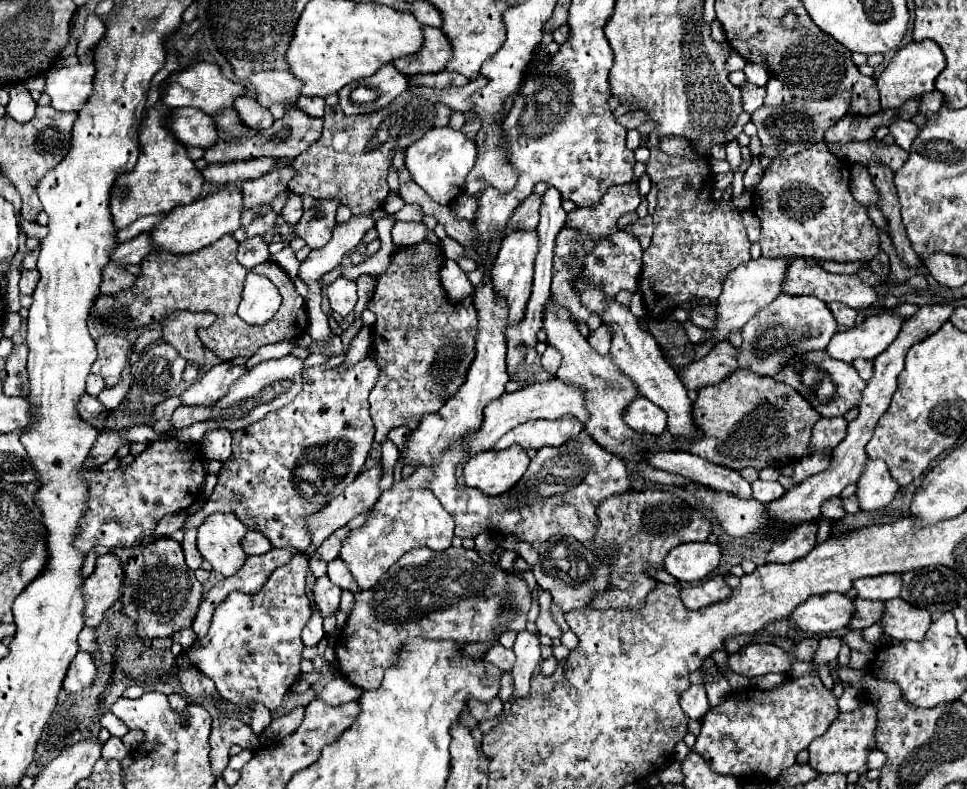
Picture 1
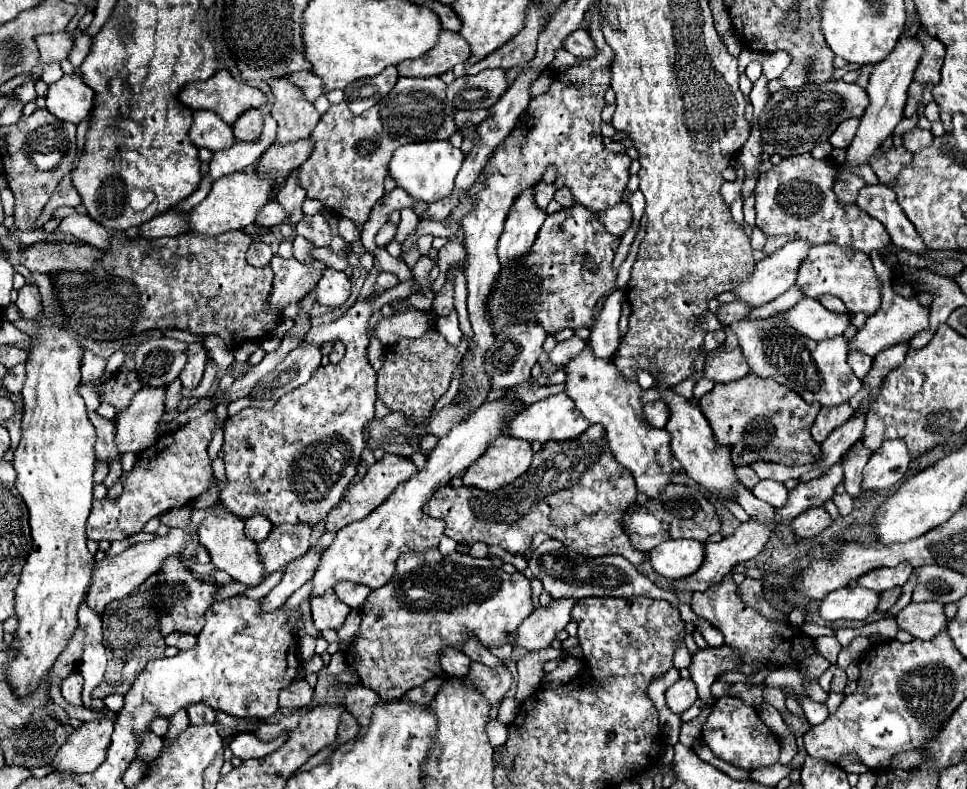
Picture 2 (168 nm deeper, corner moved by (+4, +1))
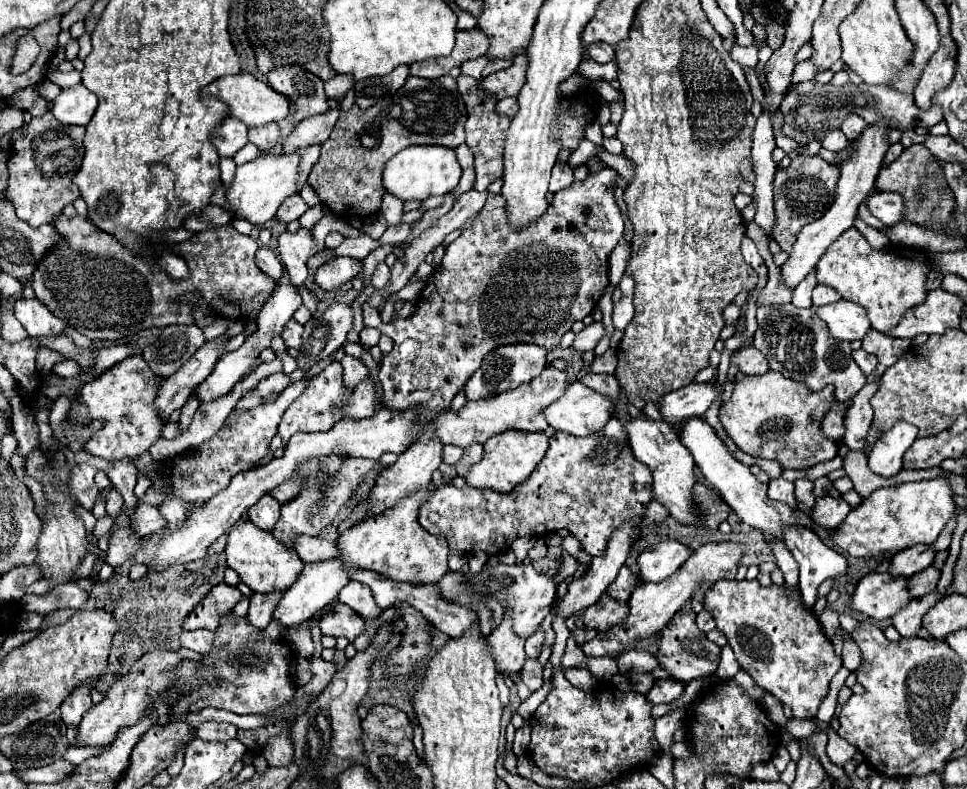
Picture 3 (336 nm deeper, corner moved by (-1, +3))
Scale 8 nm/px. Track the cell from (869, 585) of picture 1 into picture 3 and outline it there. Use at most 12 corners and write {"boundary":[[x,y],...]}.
{"boundary":[[931,545],[893,555],[887,573],[911,577],[933,563]]}

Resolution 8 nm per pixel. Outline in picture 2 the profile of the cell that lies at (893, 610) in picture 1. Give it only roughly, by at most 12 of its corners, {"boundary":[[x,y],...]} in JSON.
{"boundary":[[910,603],[896,615],[898,627],[916,639],[946,629],[944,605]]}

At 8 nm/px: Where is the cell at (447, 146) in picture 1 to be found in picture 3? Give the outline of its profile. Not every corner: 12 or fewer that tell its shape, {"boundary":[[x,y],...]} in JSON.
{"boundary":[[413,145],[385,165],[385,189],[401,201],[453,191],[453,149]]}

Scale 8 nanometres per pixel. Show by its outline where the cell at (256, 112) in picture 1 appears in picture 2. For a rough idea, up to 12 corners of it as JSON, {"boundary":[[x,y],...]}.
{"boundary":[[246,111],[234,123],[238,141],[256,141],[262,113]]}

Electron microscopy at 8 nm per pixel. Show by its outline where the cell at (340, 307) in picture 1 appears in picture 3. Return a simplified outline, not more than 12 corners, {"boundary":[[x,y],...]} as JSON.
{"boundary":[[335,257],[315,271],[323,291],[341,291],[359,273],[353,257]]}

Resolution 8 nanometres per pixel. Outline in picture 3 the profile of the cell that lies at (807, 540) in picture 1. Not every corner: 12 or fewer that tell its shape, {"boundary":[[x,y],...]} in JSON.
{"boundary":[[827,495],[815,501],[811,521],[837,529],[851,507]]}

